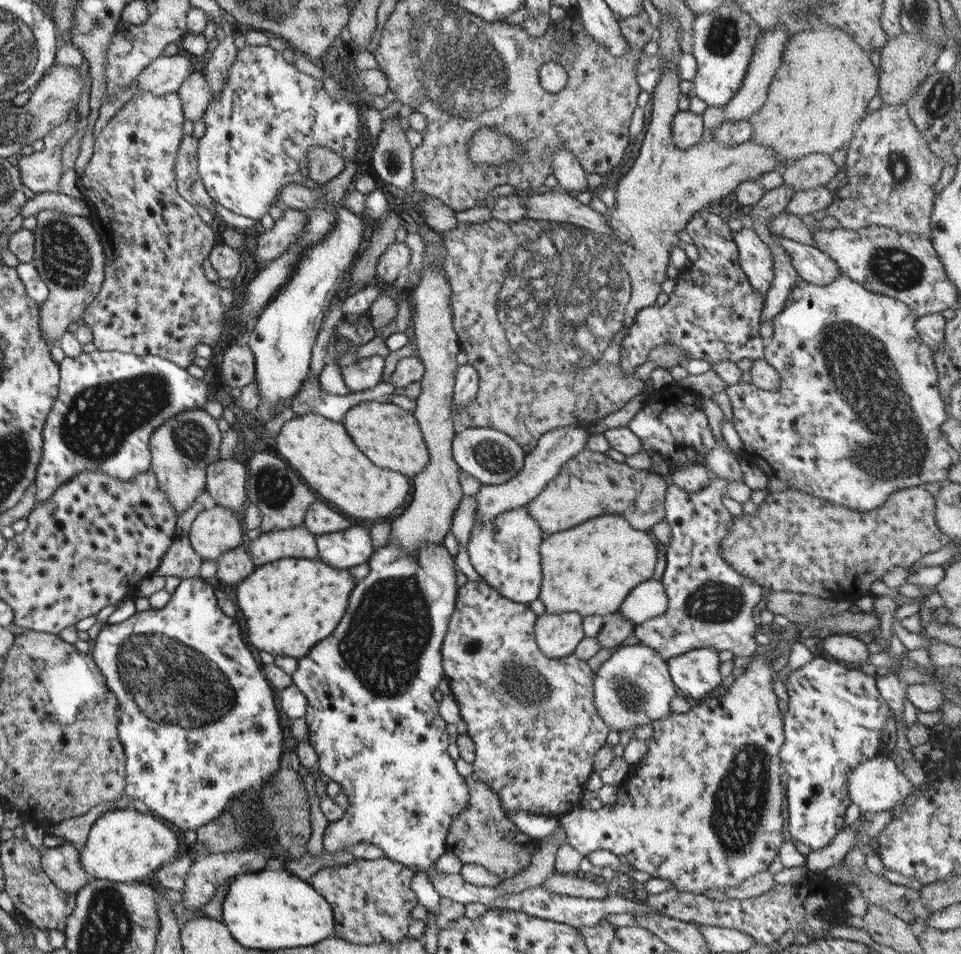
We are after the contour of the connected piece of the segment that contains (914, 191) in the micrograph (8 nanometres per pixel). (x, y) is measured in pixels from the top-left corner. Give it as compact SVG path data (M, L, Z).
M903 104L881 105L855 126L847 156L840 168L845 172L848 183L834 192L832 201L825 208L826 216L836 218L838 227L855 230L879 225L900 233L915 233L930 240L930 214L934 203L932 187L941 174L944 160L928 149L926 140L913 125L911 117L907 115L907 107Z

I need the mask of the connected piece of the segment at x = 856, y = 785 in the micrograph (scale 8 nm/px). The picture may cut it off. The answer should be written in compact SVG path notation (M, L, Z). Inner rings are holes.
M881 754L848 770L846 778L849 802L857 804L861 814L871 814L871 816L875 812L889 811L898 802L905 800L914 787L903 777L893 761L888 756L881 756Z

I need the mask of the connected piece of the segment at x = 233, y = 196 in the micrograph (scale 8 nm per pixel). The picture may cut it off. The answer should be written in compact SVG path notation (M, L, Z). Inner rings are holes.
M245 46L245 48L241 48L241 50L237 51L237 54L235 54L235 59L231 64L228 66L228 71L226 74L225 82L222 82L222 87L220 88L220 91L208 102L207 108L205 108L205 112L203 112L203 118L202 122L204 123L204 131L203 134L197 139L197 172L200 176L200 179L202 180L202 183L204 184L206 193L208 194L209 200L213 200L221 204L223 207L227 208L227 210L231 210L231 212L235 212L235 214L239 214L239 216L247 216L247 218L251 218L251 220L258 220L258 218L261 218L261 216L265 216L267 214L267 208L269 206L273 206L273 204L276 204L276 200L278 200L278 192L280 192L280 188L284 186L284 184L290 184L290 182L294 182L295 184L301 185L302 182L308 178L309 170L307 169L307 151L310 148L313 148L314 146L325 146L325 148L329 148L329 150L332 150L335 152L335 154L338 154L341 156L342 160L345 161L351 161L354 157L355 152L357 152L357 146L359 146L359 140L361 140L361 124L359 124L359 110L357 110L357 104L354 103L354 100L357 100L357 92L355 92L355 88L351 87L351 84L353 84L353 80L349 80L349 76L351 76L351 71L354 72L354 67L351 64L352 59L352 52L348 49L343 47L342 52L340 54L340 59L337 62L337 68L341 68L342 72L339 74L338 83L341 88L341 96L339 99L333 99L329 94L325 93L322 88L322 82L318 79L315 79L314 77L311 77L310 75L307 75L305 73L301 73L298 71L293 63L285 62L282 58L282 54L279 54L279 52L273 51L273 48L269 48L269 46Z

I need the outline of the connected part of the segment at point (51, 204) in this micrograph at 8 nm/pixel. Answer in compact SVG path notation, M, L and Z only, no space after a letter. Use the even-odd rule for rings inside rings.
M42 192L35 194L34 197L26 199L21 205L20 215L22 218L27 218L31 214L36 214L40 210L56 210L61 214L89 217L90 209L86 205L86 201L82 198L74 198L62 193Z

